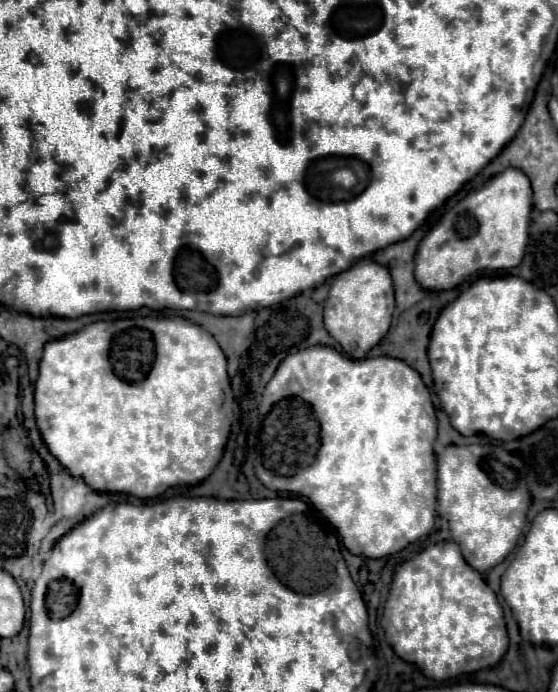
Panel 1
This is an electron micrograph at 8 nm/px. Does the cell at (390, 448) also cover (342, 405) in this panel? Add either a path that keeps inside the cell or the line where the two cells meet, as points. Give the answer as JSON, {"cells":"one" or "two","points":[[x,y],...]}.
{"cells":"one","points":[[382,432]]}

